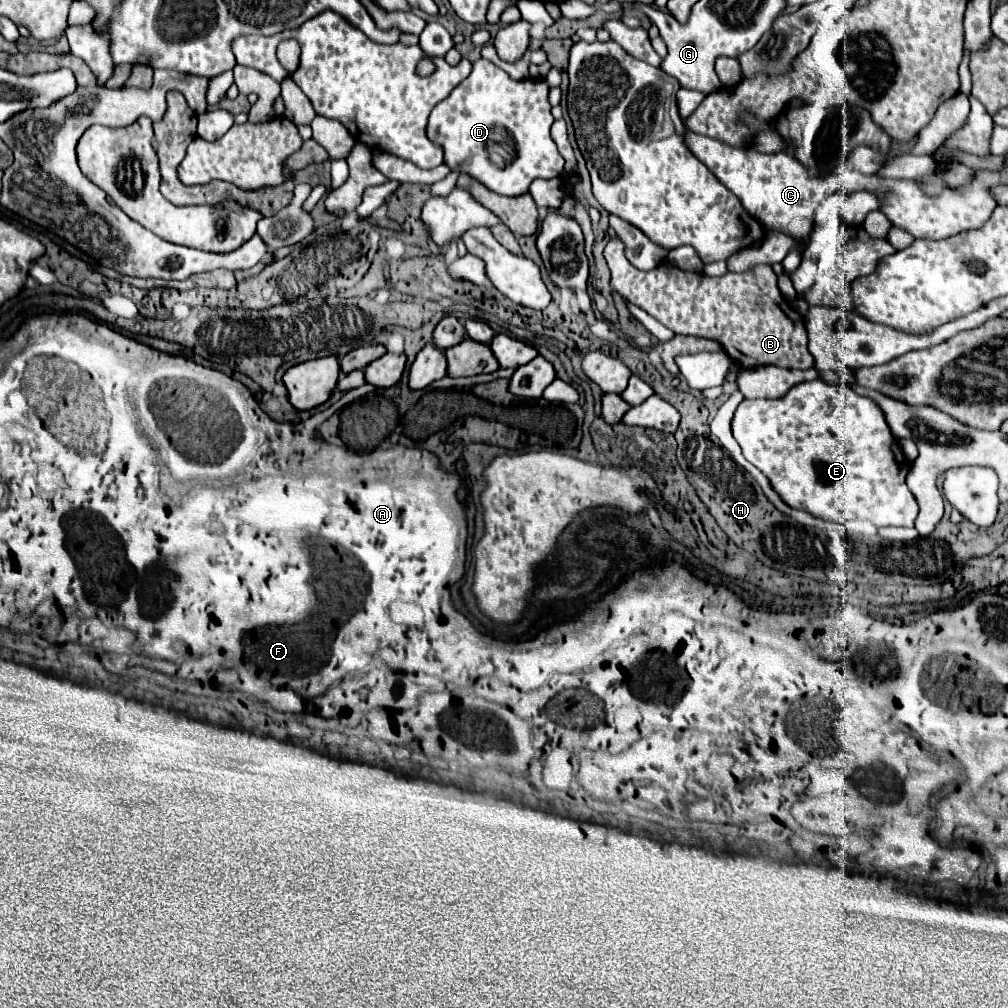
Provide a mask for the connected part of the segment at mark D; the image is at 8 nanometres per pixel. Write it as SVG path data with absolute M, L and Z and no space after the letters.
M487 59L473 63L471 75L443 99L429 117L427 137L443 149L443 163L451 171L467 173L483 183L489 191L505 197L519 197L529 191L533 179L553 179L563 173L565 159L559 155L555 143L551 141L553 115L547 103L549 87L545 81L513 81L503 69L495 67Z

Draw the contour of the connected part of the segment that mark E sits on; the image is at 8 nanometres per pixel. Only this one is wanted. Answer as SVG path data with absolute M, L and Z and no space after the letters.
M815 379L815 381L807 381L807 383L799 383L795 387L791 387L791 391L787 391L787 395L779 397L779 399L755 399L755 401L743 401L733 417L733 435L737 439L737 443L743 449L743 457L753 463L771 483L771 487L775 489L775 493L793 509L801 509L811 513L813 517L819 517L823 521L839 521L839 517L843 521L851 521L851 519L865 519L871 521L875 527L913 527L915 517L917 517L917 501L913 497L913 493L907 489L905 485L905 477L909 471L909 461L903 455L897 439L891 435L885 417L881 413L881 409L867 397L859 397L853 389L849 389L845 383L825 383L823 379Z

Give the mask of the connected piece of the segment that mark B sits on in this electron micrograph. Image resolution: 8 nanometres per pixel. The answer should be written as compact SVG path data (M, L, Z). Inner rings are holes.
M611 239L603 255L611 269L611 285L615 291L643 307L675 335L713 339L727 355L731 351L731 357L745 369L775 365L805 371L815 365L815 359L807 349L803 317L779 293L777 275L771 265L755 265L743 273L727 273L723 277L707 277L691 271L681 273L679 269L675 269L675 275L663 263L657 269L639 271L625 259L623 243L619 239Z

